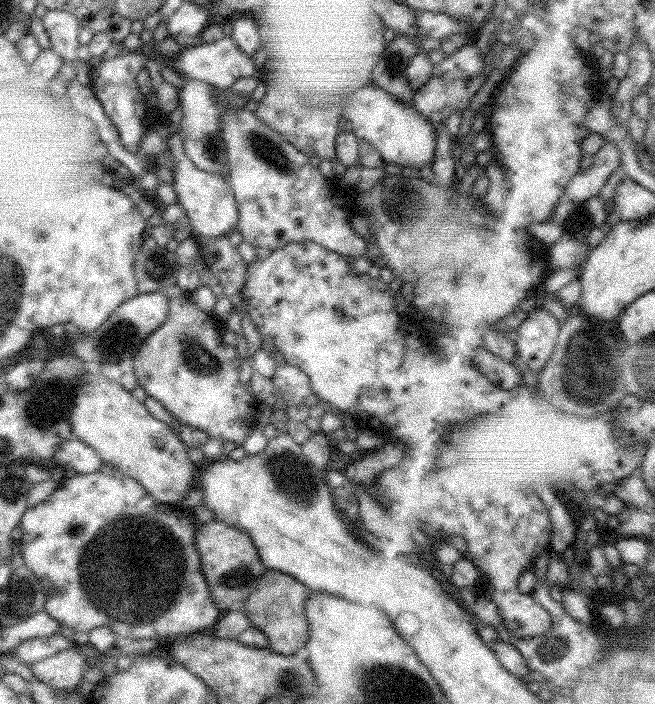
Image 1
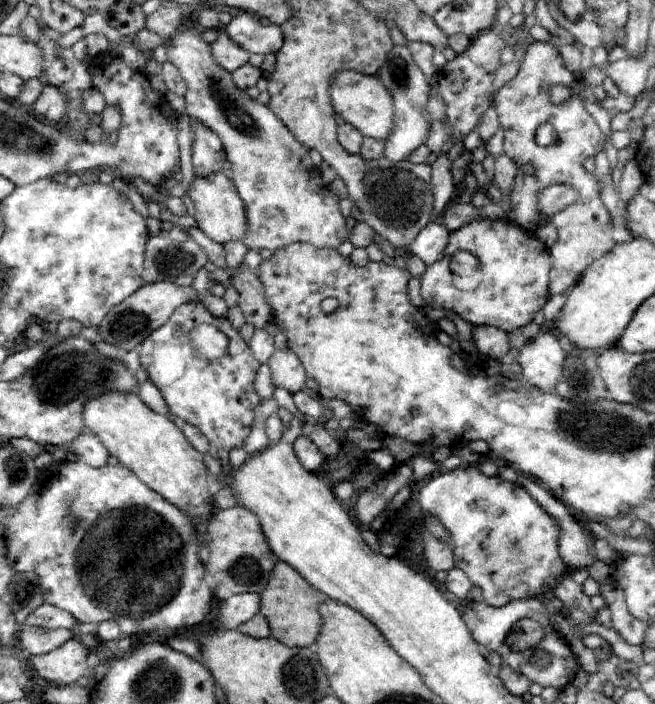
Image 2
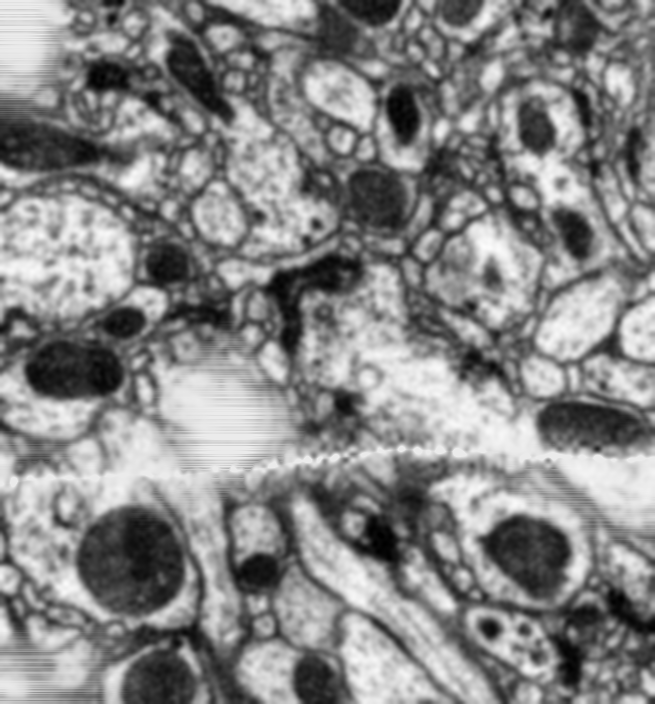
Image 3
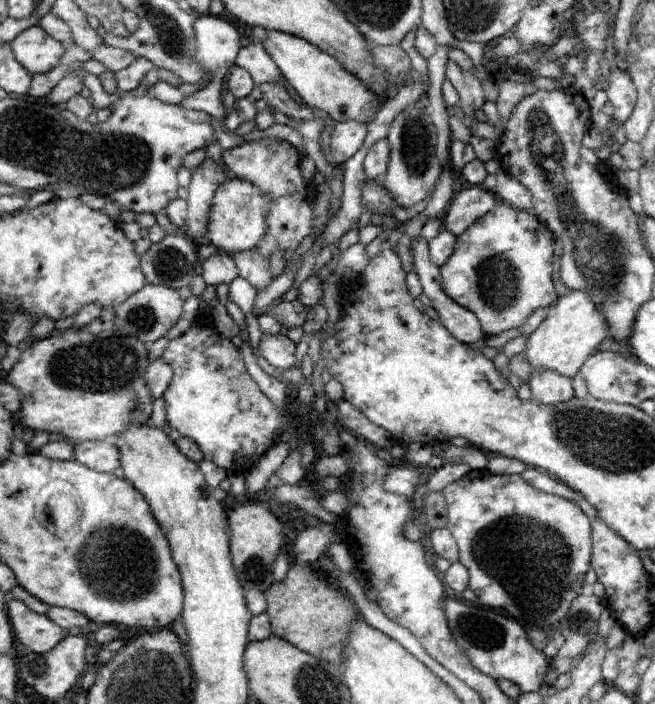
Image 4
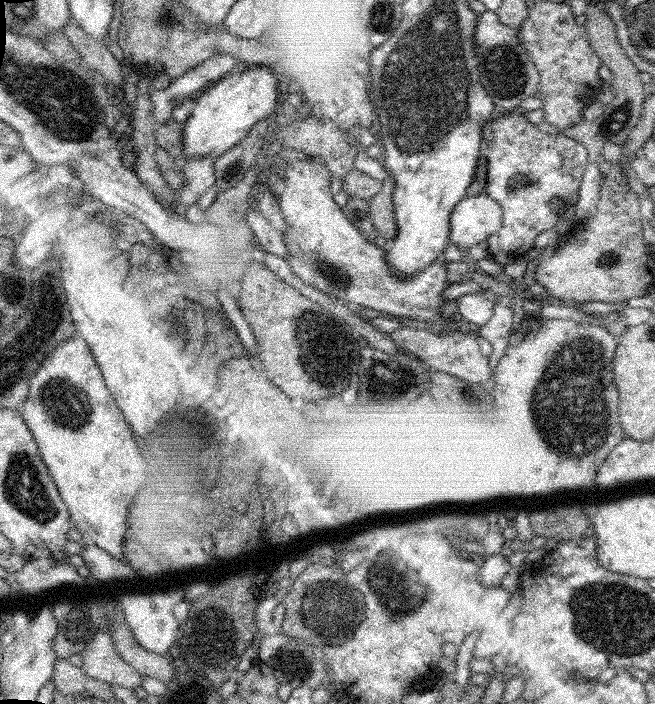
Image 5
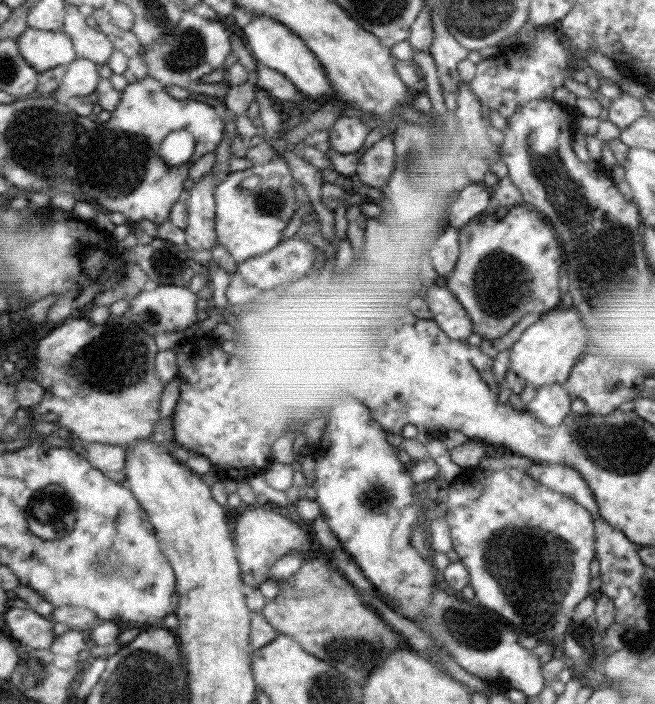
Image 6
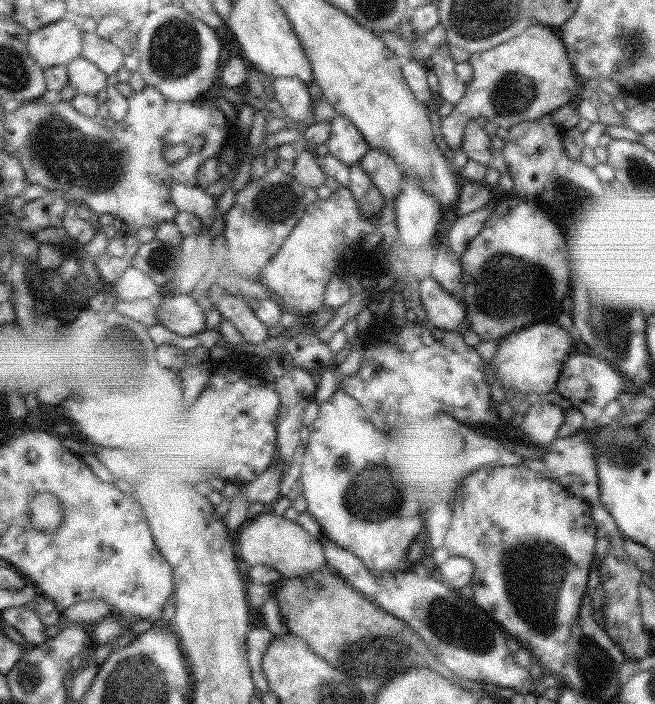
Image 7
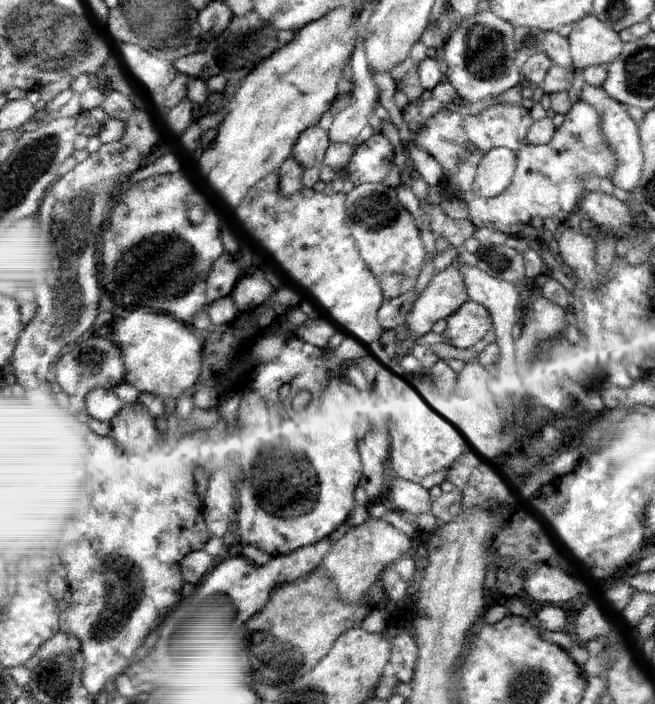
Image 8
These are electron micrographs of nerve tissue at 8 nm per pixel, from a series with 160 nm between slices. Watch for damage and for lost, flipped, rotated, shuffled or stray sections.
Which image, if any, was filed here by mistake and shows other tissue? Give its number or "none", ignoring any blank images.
5

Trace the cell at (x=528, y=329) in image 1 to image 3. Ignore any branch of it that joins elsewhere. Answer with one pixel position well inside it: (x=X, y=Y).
(x=544, y=380)

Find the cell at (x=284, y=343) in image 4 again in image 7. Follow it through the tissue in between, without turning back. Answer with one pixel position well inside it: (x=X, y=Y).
(x=234, y=309)

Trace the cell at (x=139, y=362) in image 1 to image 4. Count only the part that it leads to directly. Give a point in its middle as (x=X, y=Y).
(x=212, y=399)

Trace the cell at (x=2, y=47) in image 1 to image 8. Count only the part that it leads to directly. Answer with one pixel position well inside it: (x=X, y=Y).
(x=591, y=44)

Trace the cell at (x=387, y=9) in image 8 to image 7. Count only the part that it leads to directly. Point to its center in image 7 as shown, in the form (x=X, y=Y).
(x=264, y=31)

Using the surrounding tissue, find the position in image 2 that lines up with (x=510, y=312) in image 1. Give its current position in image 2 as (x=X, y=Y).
(x=508, y=321)

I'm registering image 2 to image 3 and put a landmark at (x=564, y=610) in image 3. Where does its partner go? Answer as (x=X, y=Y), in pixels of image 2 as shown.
(x=556, y=610)

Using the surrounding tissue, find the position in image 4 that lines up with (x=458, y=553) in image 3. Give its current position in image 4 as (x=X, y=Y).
(x=450, y=553)

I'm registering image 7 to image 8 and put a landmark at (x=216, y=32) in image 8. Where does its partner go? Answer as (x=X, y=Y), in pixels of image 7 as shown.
(x=430, y=21)

